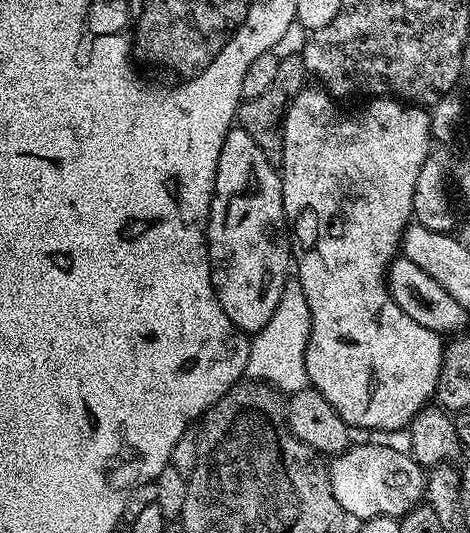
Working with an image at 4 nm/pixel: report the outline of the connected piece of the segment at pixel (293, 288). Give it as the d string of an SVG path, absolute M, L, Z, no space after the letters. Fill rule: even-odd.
M294 276L289 277L284 281L283 292L270 322L260 332L255 333L249 341L250 354L247 355L245 375L251 380L270 384L284 394L300 392L308 381L305 370L305 351L308 349L311 329L310 308L306 303L301 282Z

